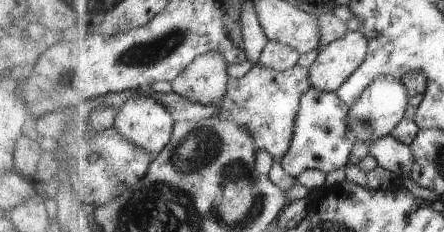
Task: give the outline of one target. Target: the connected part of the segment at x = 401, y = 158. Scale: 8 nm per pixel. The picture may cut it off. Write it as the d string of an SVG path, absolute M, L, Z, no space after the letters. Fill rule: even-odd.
M387 135L377 139L371 146L371 154L380 166L404 179L413 170L415 155L412 148L399 142L394 136Z

